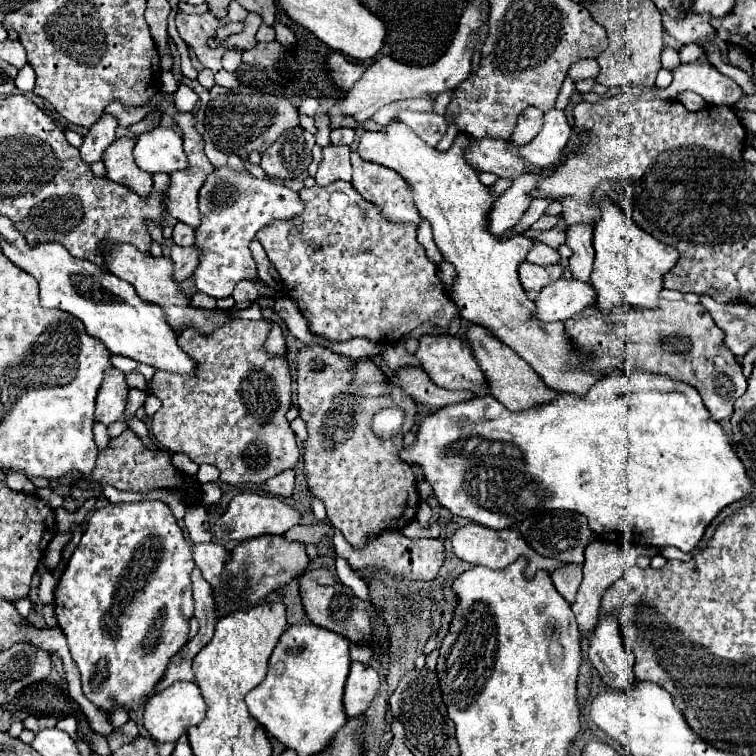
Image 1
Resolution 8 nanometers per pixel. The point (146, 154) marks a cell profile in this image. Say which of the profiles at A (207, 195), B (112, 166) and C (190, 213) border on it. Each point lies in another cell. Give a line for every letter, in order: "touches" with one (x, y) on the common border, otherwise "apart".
A: apart
B: touches (136, 163)
C: touches (183, 151)

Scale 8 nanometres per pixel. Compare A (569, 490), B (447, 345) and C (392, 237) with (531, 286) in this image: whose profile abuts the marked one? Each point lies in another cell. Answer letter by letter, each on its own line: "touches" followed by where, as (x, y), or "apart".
A: apart
B: apart
C: apart

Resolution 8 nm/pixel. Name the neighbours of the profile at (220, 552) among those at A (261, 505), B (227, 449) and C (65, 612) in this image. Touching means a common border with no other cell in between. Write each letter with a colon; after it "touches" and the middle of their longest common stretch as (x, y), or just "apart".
A: touches (219, 542)
B: apart
C: touches (191, 555)

